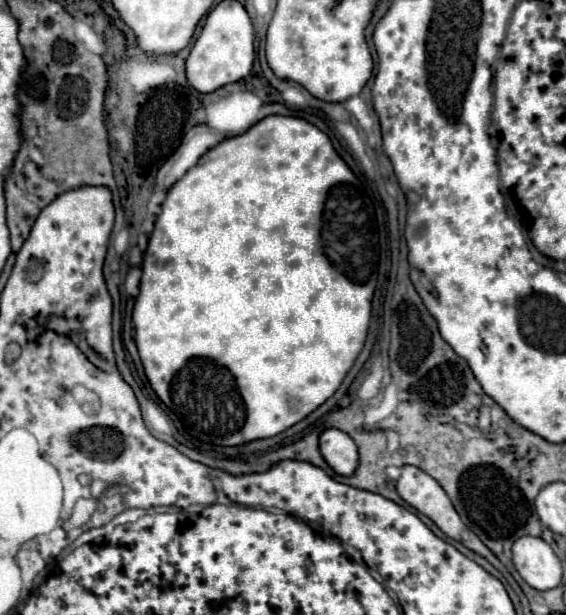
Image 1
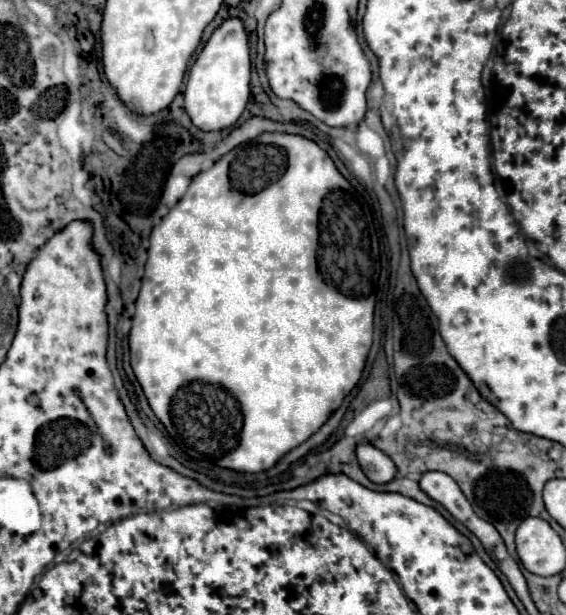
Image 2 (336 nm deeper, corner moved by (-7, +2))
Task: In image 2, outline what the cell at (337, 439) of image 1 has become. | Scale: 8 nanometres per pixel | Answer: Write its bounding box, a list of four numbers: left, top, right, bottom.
[355,443,397,483]

